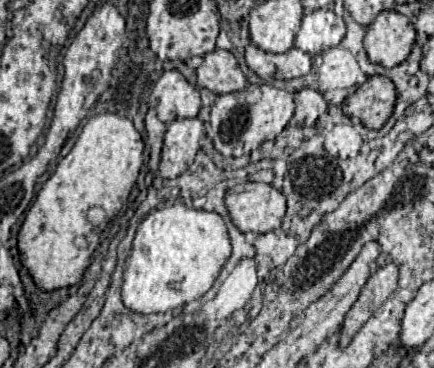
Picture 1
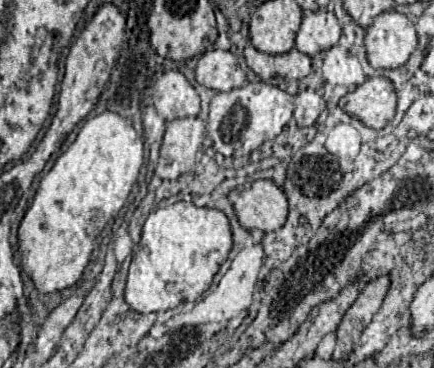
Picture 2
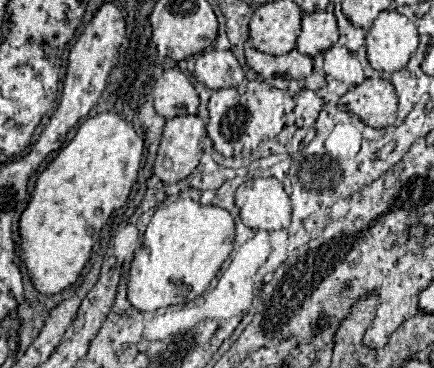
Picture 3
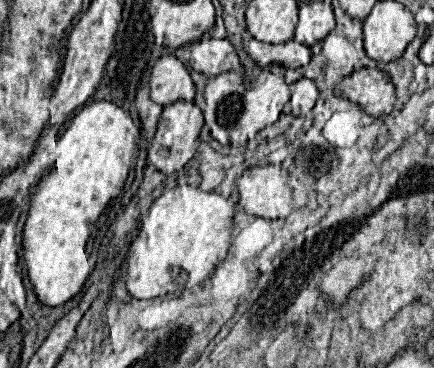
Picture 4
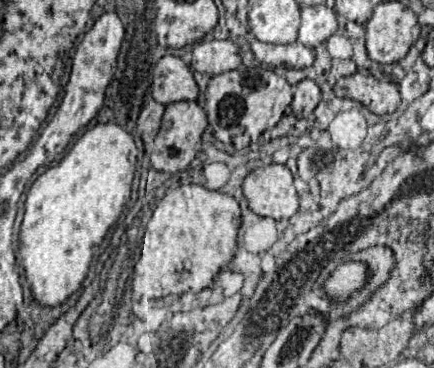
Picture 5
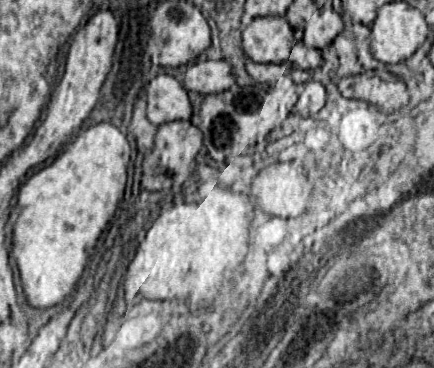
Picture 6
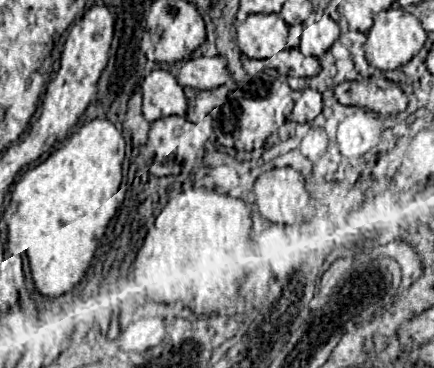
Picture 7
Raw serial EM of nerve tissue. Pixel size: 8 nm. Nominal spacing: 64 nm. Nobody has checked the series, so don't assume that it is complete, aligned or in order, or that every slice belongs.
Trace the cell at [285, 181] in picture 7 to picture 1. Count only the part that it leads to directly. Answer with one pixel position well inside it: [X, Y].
[255, 208]

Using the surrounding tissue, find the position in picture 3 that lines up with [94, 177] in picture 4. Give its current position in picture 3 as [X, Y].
[97, 188]

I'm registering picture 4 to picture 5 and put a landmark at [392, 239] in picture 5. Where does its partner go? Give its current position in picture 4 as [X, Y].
[389, 238]

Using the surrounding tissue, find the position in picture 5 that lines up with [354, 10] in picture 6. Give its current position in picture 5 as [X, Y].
[348, 10]

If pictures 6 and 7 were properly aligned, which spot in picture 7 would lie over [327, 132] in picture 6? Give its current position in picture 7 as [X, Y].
[324, 139]

